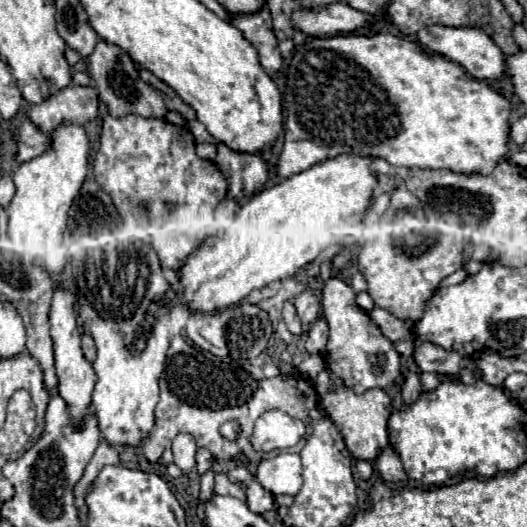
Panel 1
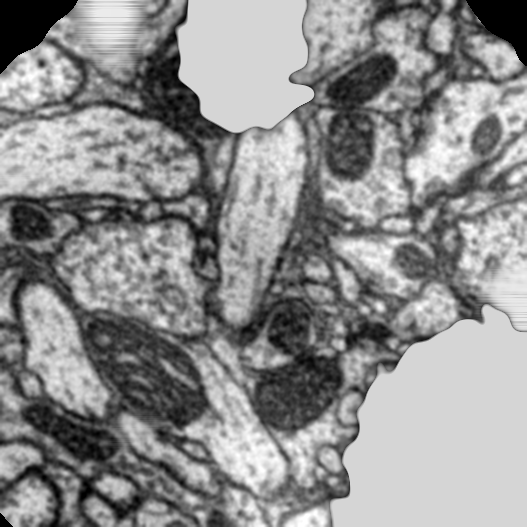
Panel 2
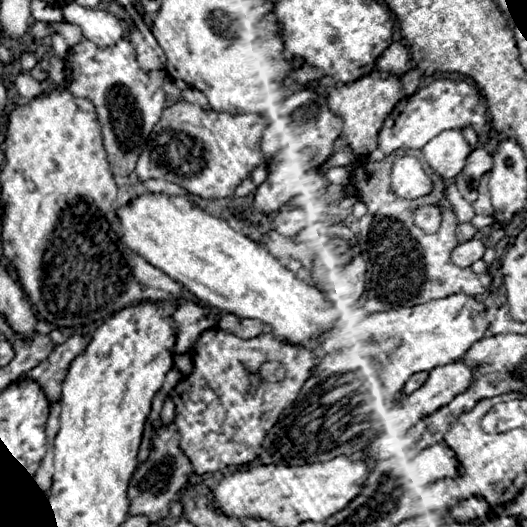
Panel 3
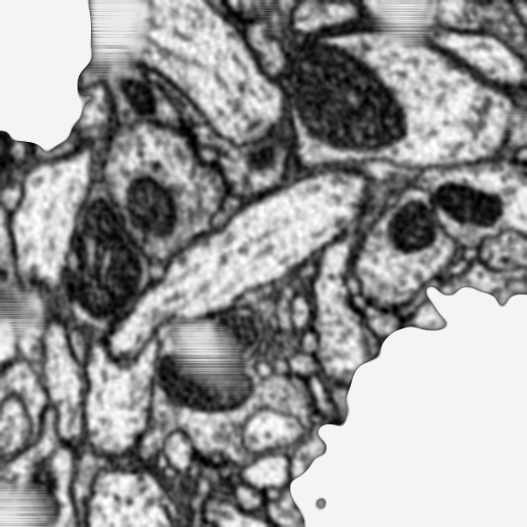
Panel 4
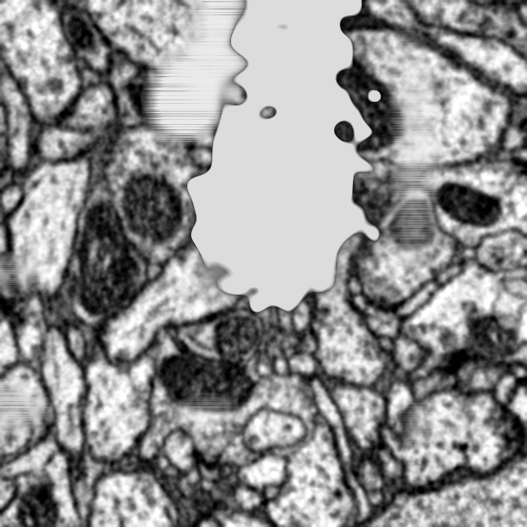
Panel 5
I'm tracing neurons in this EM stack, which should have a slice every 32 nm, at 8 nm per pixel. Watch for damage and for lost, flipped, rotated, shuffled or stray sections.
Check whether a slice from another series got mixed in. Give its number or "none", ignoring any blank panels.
none

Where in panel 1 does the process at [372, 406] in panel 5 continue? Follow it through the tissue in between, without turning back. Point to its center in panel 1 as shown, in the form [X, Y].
[362, 419]

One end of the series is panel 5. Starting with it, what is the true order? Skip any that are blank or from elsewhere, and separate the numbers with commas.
5, 4, 1, 3, 2

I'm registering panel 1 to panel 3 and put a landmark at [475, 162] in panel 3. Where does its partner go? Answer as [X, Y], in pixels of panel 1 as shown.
[262, 497]

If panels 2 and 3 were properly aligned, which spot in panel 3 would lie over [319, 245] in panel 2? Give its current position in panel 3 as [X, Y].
[267, 214]

